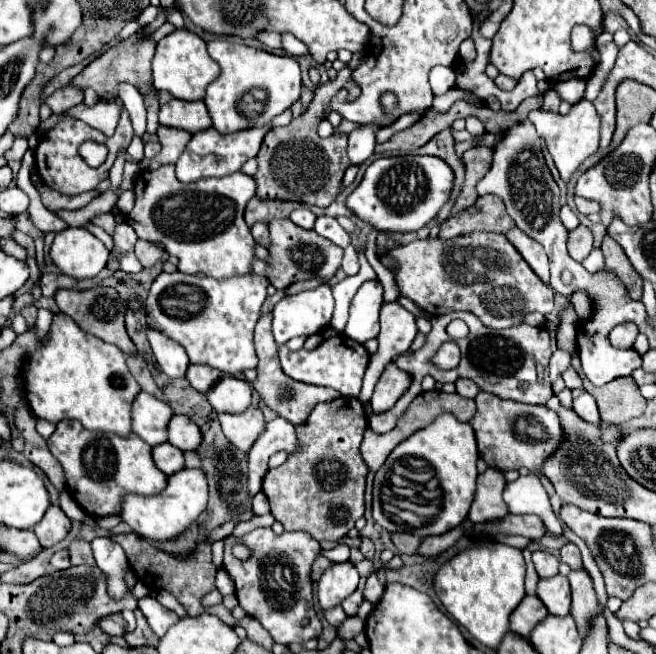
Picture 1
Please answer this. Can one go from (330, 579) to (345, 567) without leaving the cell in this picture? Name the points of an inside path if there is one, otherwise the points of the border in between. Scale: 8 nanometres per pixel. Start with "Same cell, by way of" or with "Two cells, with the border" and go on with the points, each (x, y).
Same cell, by way of (338, 575)

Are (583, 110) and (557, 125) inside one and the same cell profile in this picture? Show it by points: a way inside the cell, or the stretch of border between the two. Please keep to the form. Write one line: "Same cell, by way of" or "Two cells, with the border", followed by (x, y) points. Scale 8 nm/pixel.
Same cell, by way of (570, 118)

